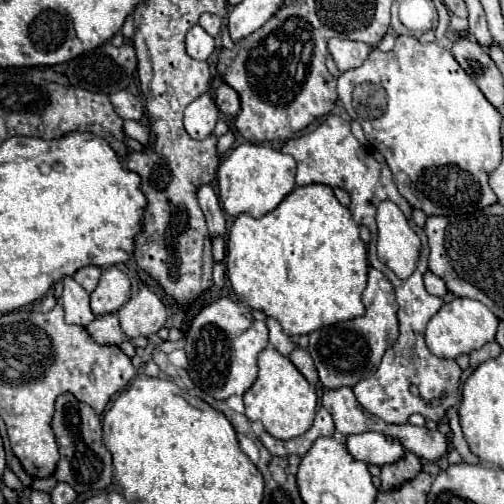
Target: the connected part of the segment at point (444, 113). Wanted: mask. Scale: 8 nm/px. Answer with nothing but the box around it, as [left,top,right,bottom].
[337,35,501,215]

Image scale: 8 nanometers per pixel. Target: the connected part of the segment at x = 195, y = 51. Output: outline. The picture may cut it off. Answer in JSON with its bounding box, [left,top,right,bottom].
[185,25,215,59]

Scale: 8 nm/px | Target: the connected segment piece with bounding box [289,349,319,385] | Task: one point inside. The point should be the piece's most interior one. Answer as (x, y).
(300, 358)

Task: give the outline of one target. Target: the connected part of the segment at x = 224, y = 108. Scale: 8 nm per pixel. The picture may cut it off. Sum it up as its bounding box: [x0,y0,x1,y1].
[215,83,239,115]

